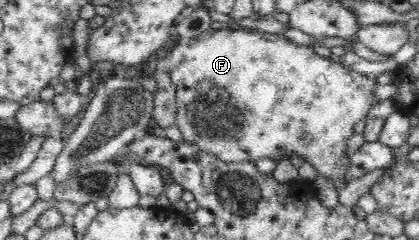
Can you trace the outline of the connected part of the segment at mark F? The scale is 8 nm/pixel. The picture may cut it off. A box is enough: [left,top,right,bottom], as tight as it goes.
[170,27,378,187]

